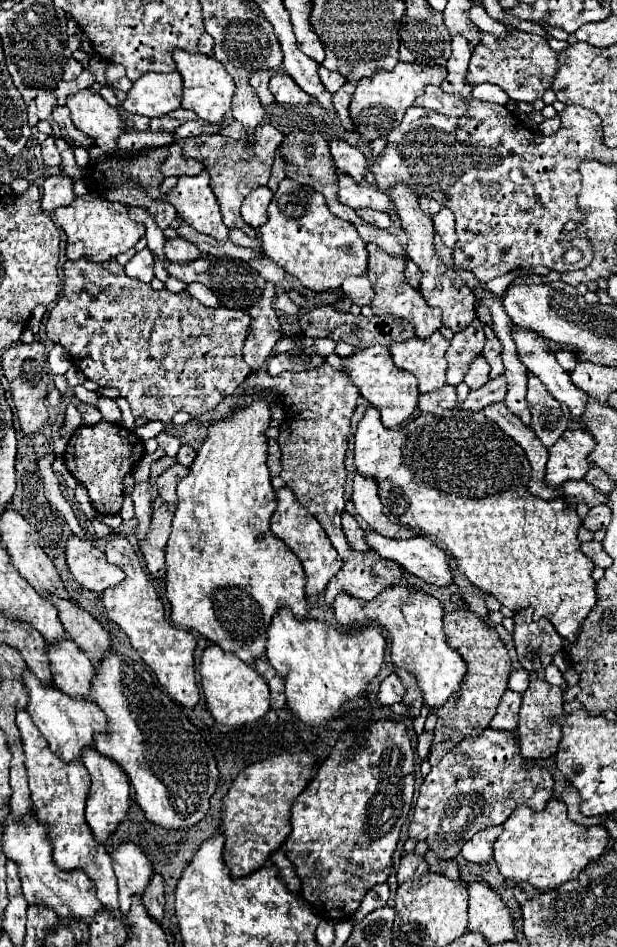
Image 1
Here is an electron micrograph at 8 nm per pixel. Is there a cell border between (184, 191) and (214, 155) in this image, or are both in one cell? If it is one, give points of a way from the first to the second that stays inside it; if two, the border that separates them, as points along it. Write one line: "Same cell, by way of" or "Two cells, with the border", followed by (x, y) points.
Two cells, with the border (204, 169), (207, 169), (211, 175), (212, 189), (219, 201), (223, 222), (230, 229)

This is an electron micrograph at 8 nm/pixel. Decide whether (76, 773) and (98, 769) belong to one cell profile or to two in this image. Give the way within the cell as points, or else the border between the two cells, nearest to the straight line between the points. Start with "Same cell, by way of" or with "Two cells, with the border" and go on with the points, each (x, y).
Two cells, with the border (82, 757), (83, 764), (91, 777), (90, 790), (86, 799), (85, 818), (97, 842), (105, 845)

